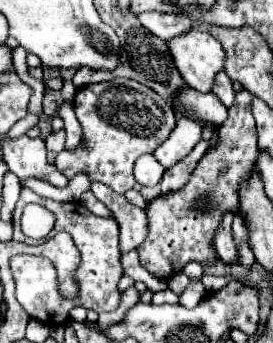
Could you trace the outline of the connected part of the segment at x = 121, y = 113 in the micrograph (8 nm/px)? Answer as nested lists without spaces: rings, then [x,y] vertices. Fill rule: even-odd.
[[[115,79],[115,85],[85,85],[75,93],[73,107],[83,127],[83,137],[75,149],[65,149],[57,155],[55,167],[67,179],[77,173],[85,173],[91,181],[105,183],[115,193],[125,193],[135,185],[135,159],[143,153],[153,153],[169,137],[177,123],[177,117],[167,101],[133,79]]]

